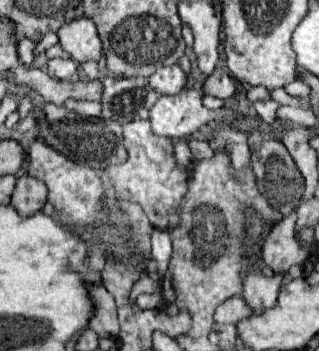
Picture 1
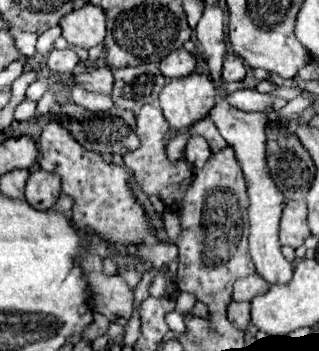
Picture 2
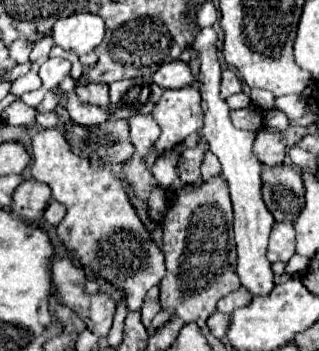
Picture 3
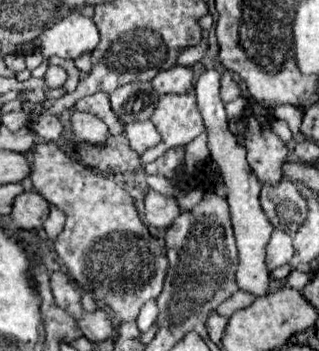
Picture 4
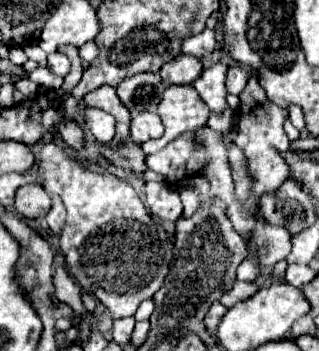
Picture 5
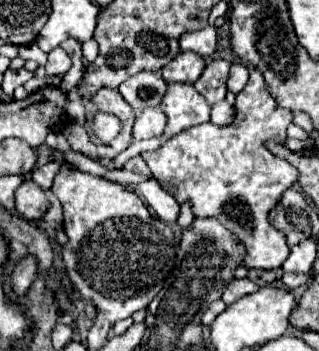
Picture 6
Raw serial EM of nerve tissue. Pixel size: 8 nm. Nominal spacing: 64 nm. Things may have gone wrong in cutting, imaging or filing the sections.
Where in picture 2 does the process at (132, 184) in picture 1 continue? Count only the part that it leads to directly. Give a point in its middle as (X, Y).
(152, 171)

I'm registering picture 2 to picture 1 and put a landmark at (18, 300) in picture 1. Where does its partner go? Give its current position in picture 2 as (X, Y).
(34, 293)

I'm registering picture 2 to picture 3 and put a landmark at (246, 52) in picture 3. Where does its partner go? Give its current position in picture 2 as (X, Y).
(251, 35)

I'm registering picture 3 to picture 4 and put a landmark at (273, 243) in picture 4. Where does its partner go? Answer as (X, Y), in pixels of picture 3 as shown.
(274, 237)

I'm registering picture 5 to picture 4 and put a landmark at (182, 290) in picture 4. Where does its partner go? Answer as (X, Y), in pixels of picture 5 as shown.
(183, 283)

